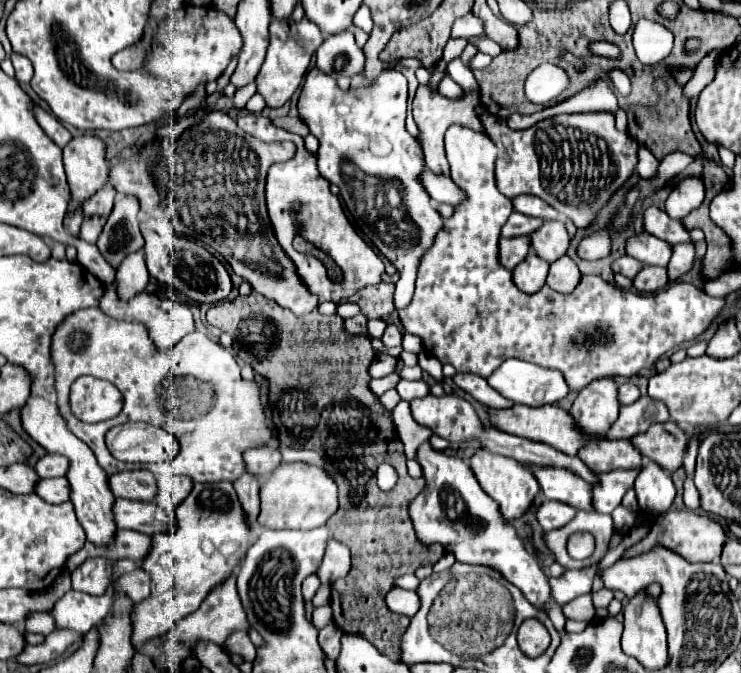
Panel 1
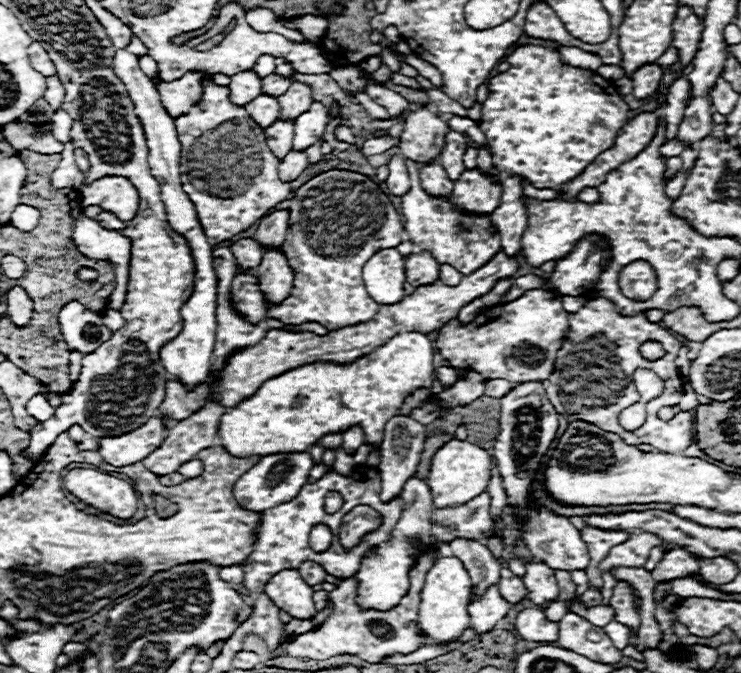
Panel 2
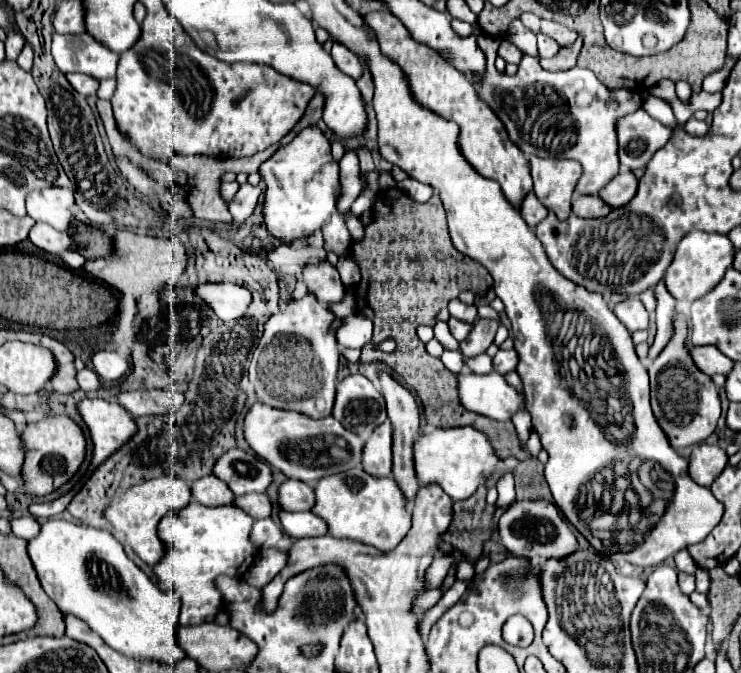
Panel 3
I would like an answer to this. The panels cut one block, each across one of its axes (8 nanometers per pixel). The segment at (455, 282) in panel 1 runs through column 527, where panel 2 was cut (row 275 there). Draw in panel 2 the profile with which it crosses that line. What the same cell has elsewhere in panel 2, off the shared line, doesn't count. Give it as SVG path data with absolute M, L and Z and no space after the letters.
M328 170L302 186L290 200L288 232L284 238L294 284L290 296L280 304L268 306L266 314L288 326L318 322L328 330L340 330L364 324L378 314L380 304L366 292L362 268L374 252L396 248L404 240L406 230L400 214L380 186L360 172Z

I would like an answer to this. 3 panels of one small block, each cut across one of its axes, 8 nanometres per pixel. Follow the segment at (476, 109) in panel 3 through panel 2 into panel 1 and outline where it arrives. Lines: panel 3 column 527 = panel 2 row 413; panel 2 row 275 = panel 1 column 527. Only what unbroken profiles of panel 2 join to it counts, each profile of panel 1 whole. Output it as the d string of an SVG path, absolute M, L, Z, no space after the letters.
M478 450L472 458L470 458L470 468L480 484L480 488L500 506L500 514L506 522L518 520L524 514L528 514L534 506L534 500L540 492L536 478L532 478L530 470L524 470L524 462L506 458L506 456L498 456L498 454L490 454L486 450Z

